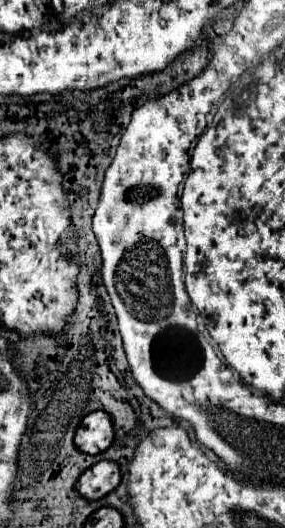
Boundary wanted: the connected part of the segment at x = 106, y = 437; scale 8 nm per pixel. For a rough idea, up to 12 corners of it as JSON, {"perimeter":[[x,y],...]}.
{"perimeter":[[86,415],[74,443],[90,455],[106,451],[114,441],[110,415]]}

